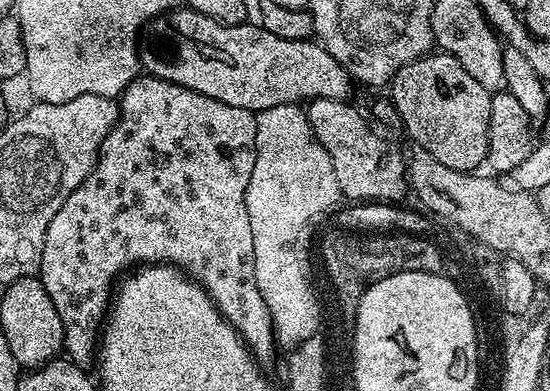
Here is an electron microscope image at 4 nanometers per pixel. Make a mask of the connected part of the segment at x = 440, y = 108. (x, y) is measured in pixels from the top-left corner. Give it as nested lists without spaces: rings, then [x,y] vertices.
[[[427,52],[401,66],[388,83],[389,101],[394,103],[397,121],[402,121],[406,134],[417,149],[428,152],[448,168],[474,172],[486,161],[488,152],[488,112],[491,91],[485,90],[451,54]]]

